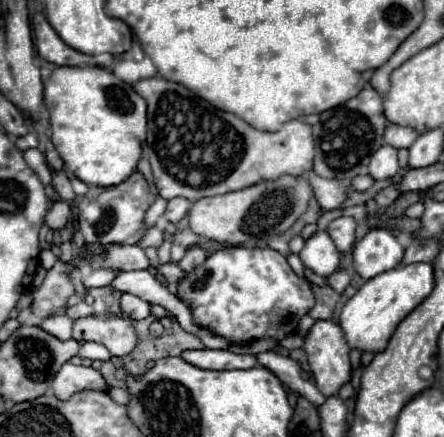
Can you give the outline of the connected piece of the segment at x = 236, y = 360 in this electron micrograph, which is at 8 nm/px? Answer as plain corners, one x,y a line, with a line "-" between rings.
186,350
182,358
206,370
234,370
258,366
258,360
252,354
232,354
230,350

